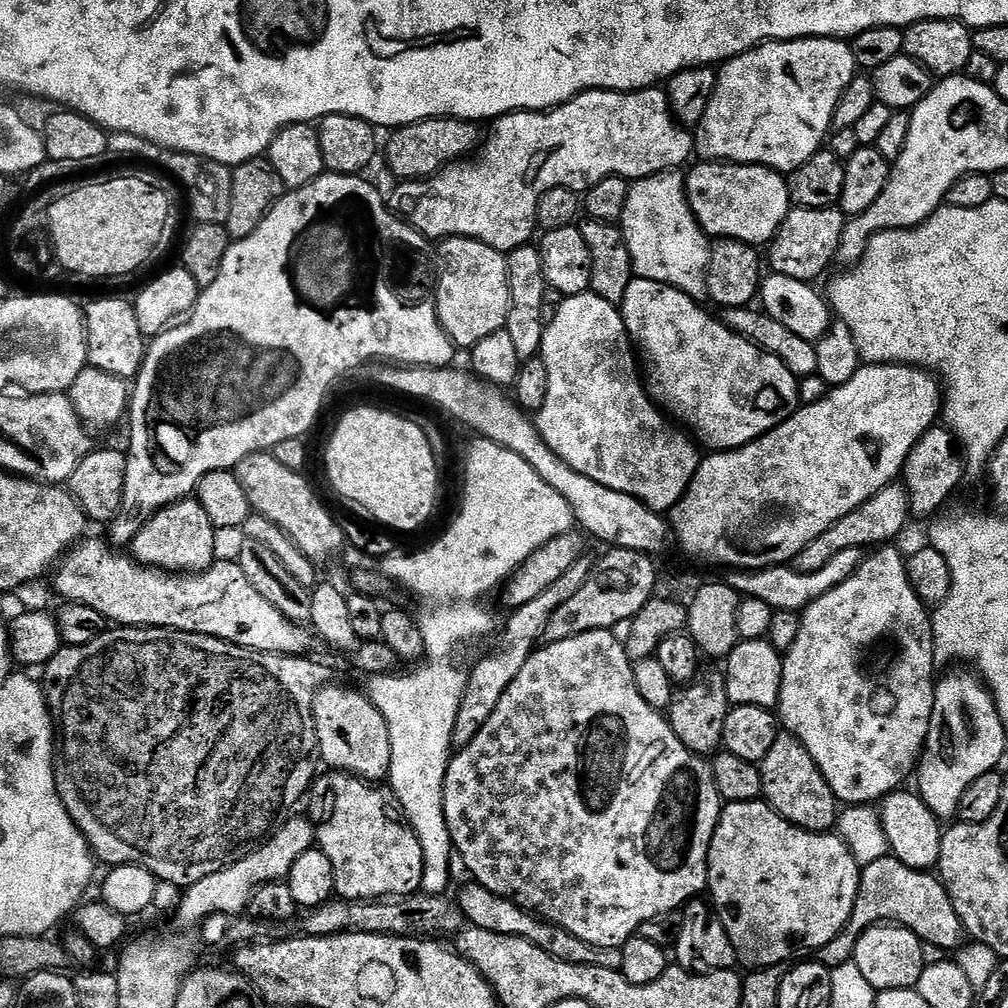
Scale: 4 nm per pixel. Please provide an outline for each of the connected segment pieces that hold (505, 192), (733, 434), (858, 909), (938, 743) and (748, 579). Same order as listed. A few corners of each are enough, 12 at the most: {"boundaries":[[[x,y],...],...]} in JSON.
{"boundaries":[[[663,87],[491,121],[482,151],[397,183],[429,241],[529,243],[540,195],[679,169]],[[668,284],[618,307],[653,404],[708,450],[756,440],[798,377]],[[863,865],[850,924],[901,924],[956,950],[962,922],[931,871]],[[975,675],[935,685],[914,772],[944,822],[1004,756],[1005,725]],[[859,548],[822,570],[732,570],[726,582],[777,613],[803,613],[859,566]]]}

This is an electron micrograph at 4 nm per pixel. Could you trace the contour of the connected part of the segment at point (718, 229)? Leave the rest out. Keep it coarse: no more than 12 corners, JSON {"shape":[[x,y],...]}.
{"shape":[[700,162],[688,205],[712,238],[767,245],[793,207],[760,164]]}

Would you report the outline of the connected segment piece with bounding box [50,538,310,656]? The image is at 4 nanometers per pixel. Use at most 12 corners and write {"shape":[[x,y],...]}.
{"shape":[[81,539],[51,569],[61,601],[129,628],[307,653],[309,629],[239,563],[147,568]]}

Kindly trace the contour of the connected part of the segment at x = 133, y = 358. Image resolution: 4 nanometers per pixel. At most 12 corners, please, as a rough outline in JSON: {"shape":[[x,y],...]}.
{"shape":[[132,300],[83,305],[88,364],[132,382],[146,338]]}

